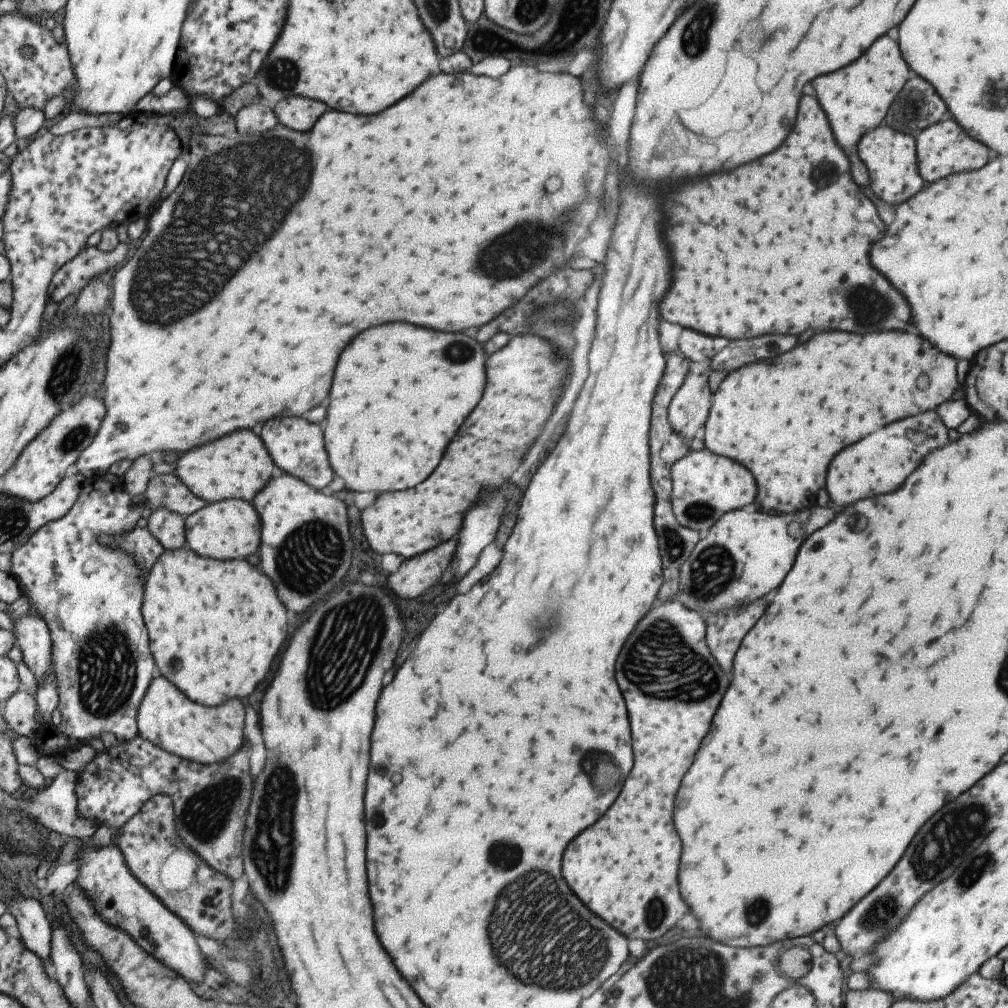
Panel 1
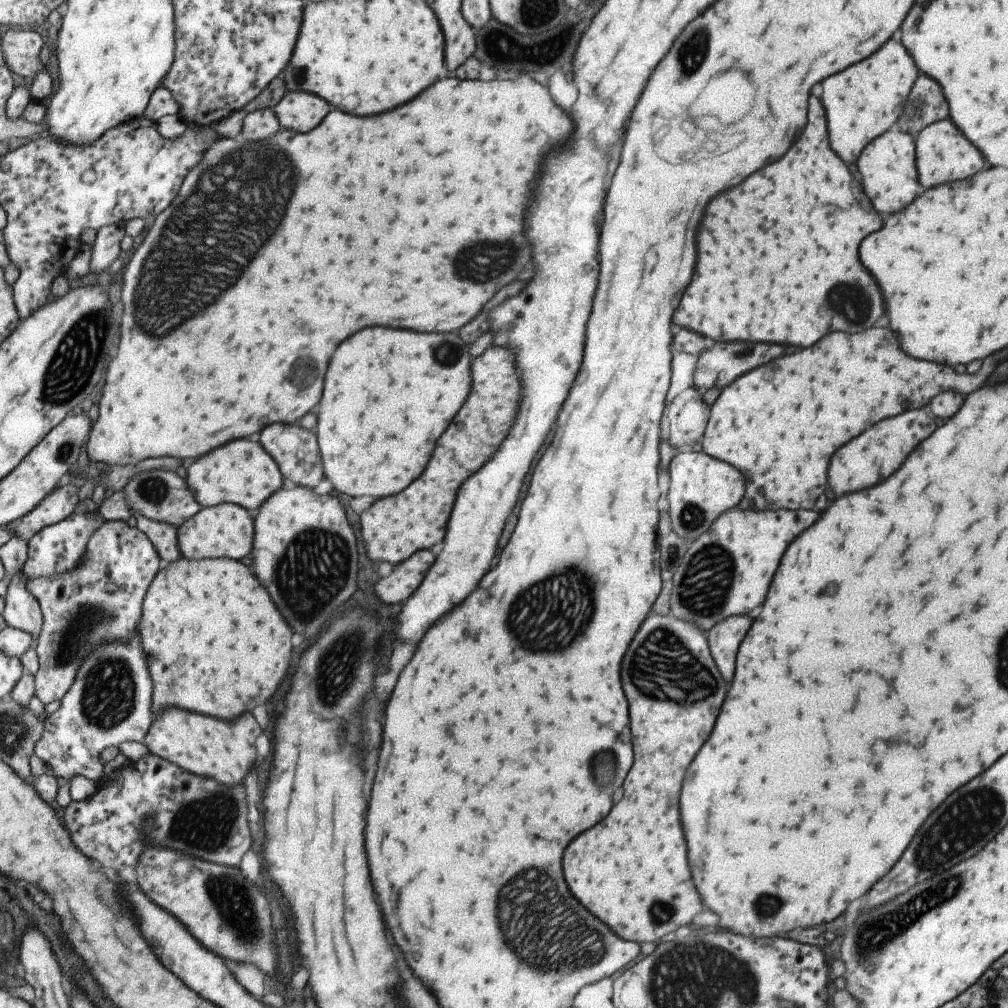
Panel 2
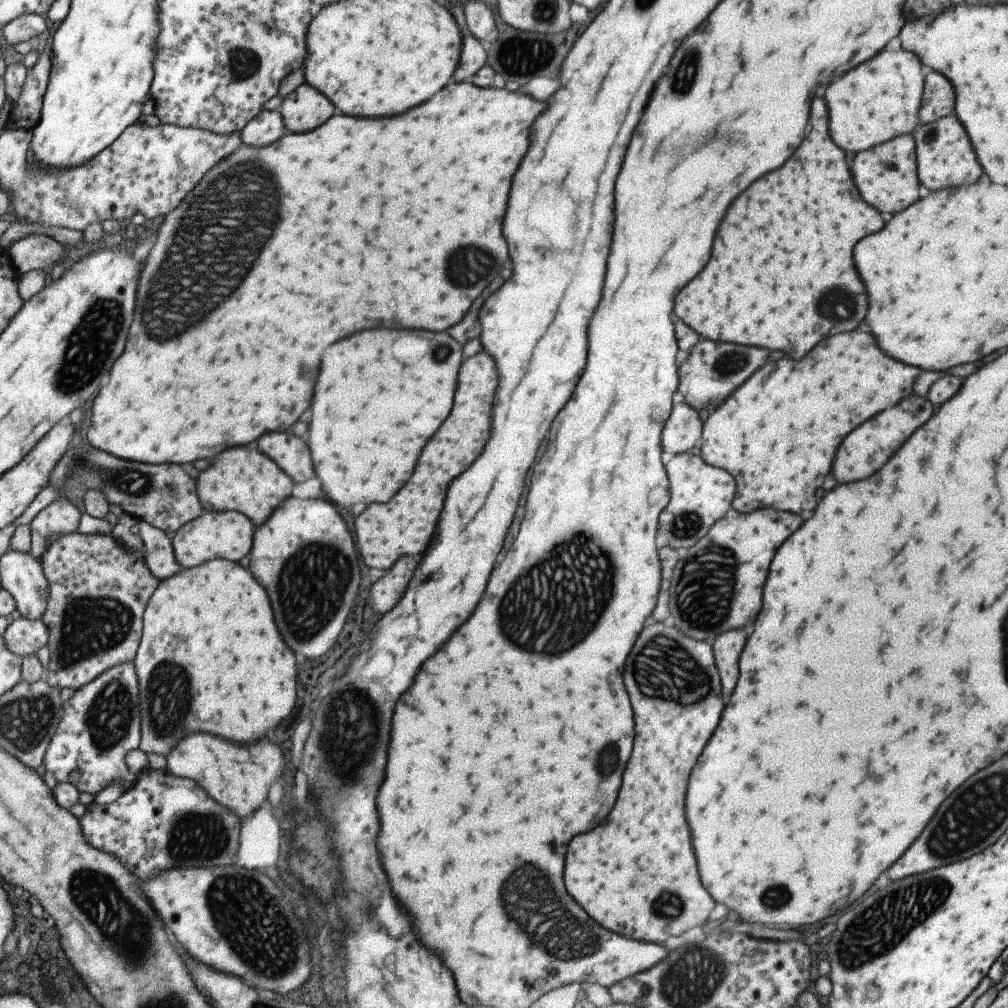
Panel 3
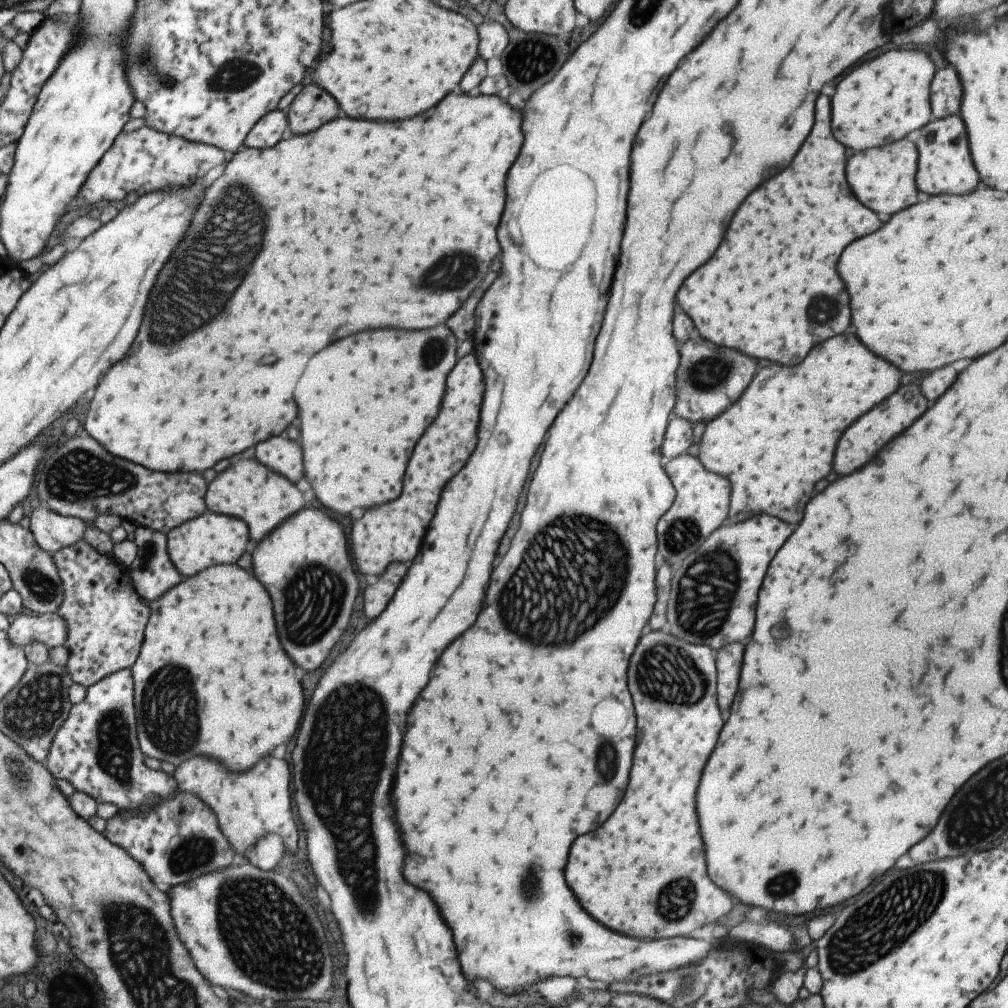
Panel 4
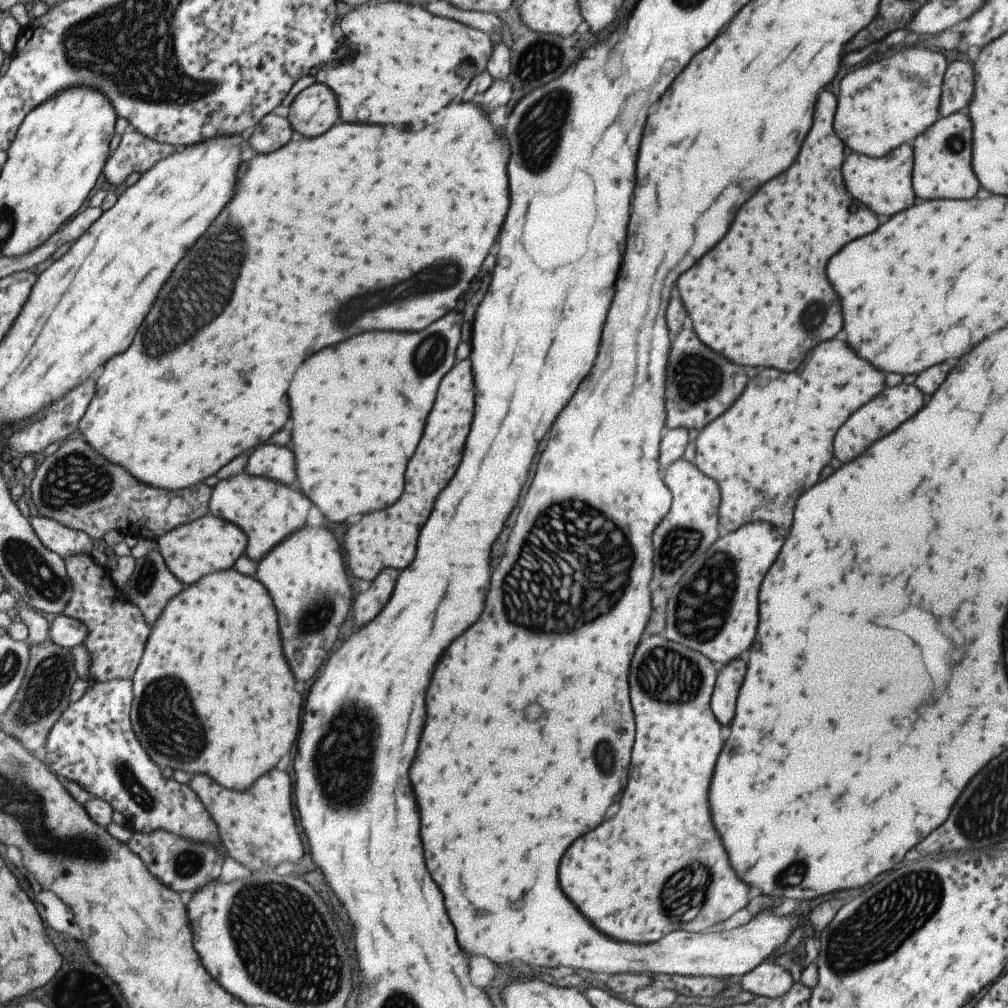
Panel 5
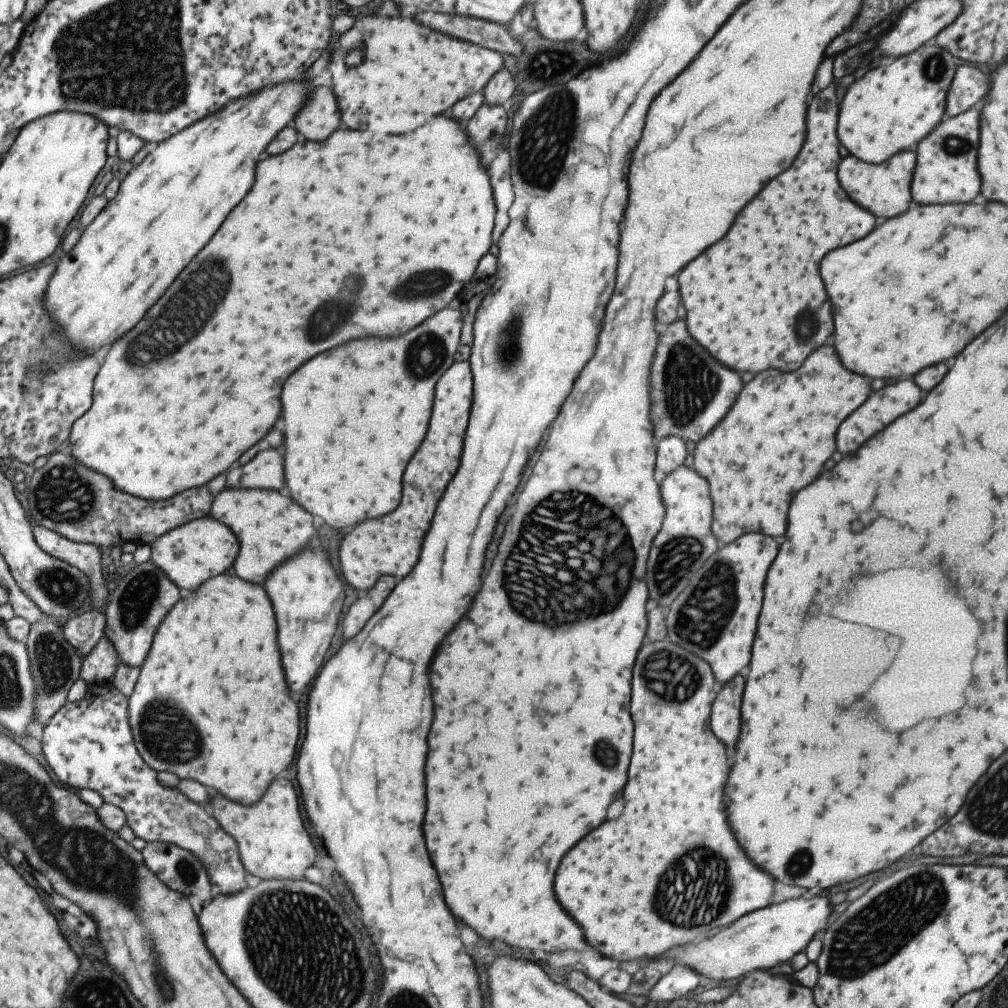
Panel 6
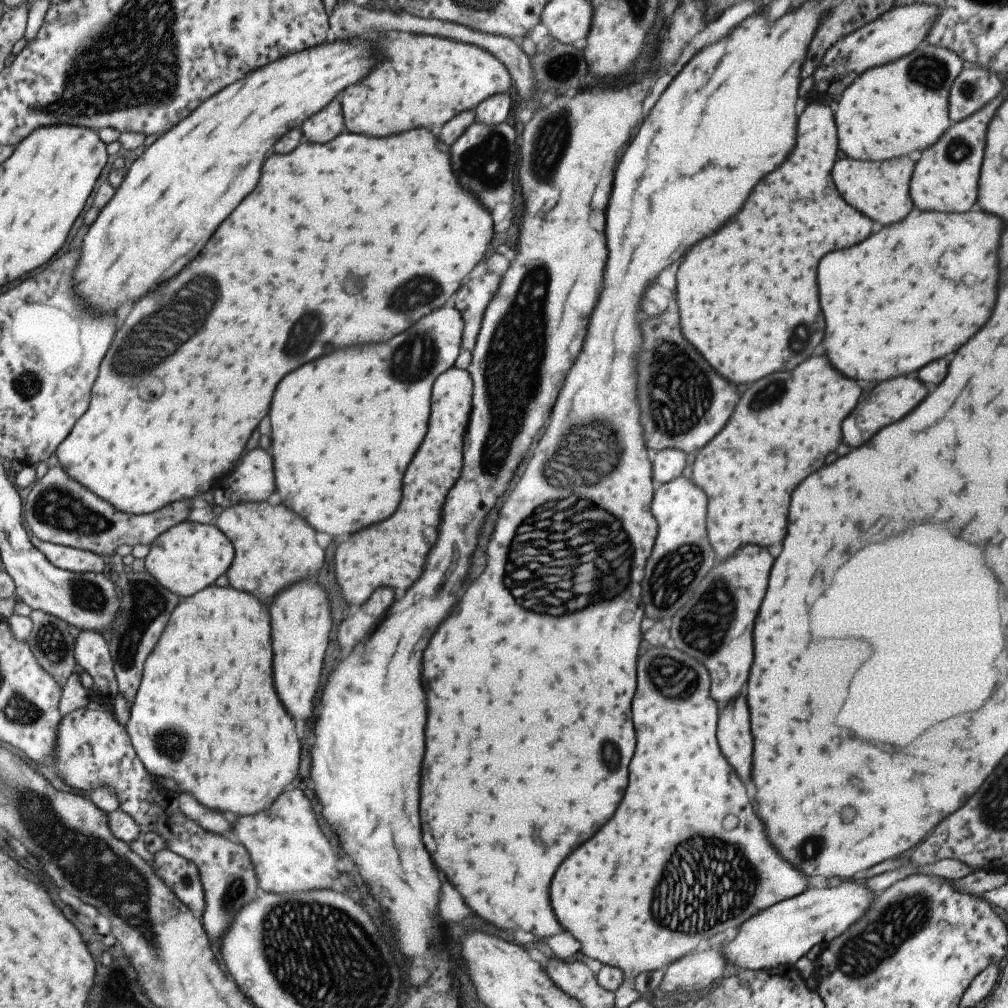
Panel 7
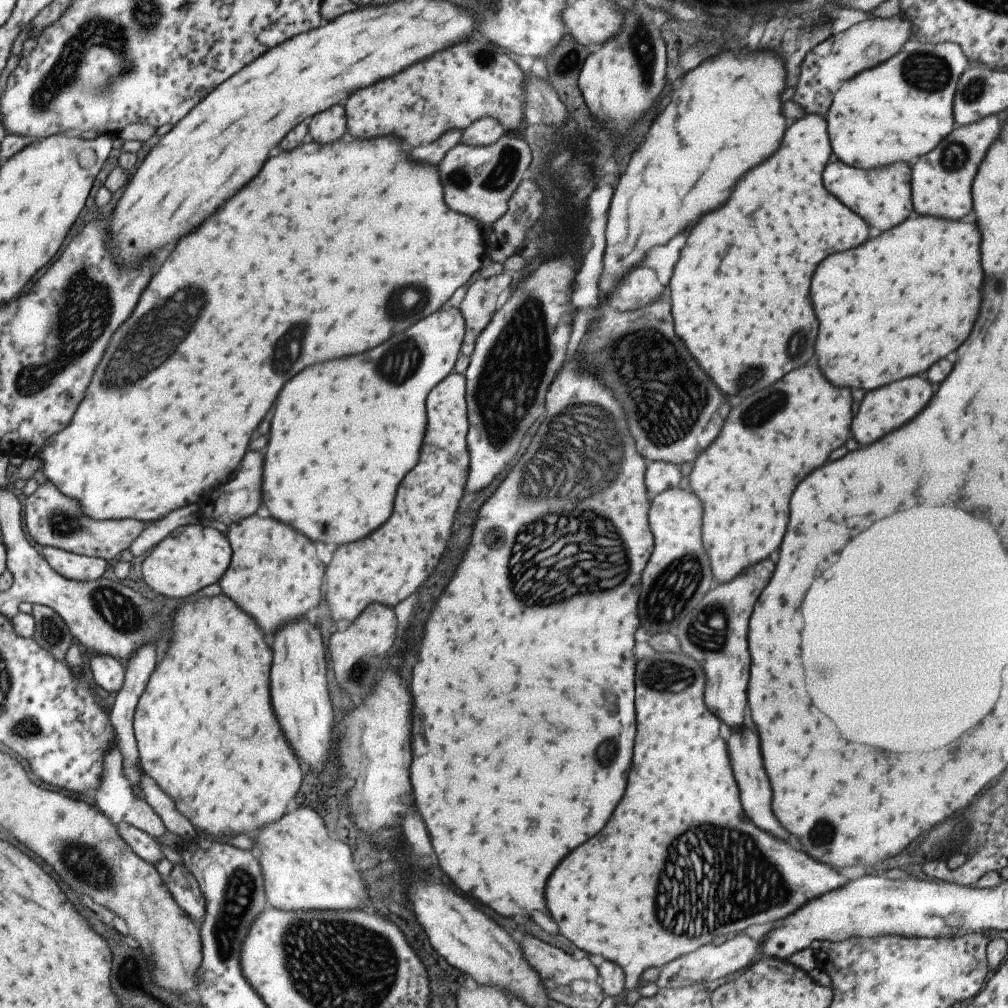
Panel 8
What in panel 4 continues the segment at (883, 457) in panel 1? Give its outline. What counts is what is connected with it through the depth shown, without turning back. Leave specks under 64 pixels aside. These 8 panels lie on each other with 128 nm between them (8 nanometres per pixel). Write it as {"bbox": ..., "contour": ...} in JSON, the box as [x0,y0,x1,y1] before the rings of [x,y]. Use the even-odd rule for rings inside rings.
{"bbox":[833,384,927,476],"contour":[[[913,384],[901,386],[893,396],[889,396],[887,400],[883,400],[881,404],[871,408],[867,414],[863,414],[859,420],[855,420],[845,430],[845,434],[841,434],[837,448],[835,448],[835,456],[833,456],[833,470],[839,476],[855,472],[863,464],[867,464],[891,438],[895,438],[899,432],[903,432],[907,426],[911,426],[915,422],[915,418],[919,418],[925,410],[927,410],[927,400],[921,396],[919,388]]]}

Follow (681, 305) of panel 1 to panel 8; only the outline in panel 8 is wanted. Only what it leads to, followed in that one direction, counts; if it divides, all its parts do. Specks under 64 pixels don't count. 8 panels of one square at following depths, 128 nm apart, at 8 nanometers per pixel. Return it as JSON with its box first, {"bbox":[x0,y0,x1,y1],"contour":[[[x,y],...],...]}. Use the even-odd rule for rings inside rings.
{"bbox":[669,114,867,396],"contour":[[[805,114],[795,120],[785,130],[779,150],[735,184],[727,206],[705,214],[691,228],[685,248],[673,266],[669,292],[675,334],[727,394],[749,396],[811,358],[817,332],[809,300],[811,272],[825,256],[855,248],[867,240],[867,224],[839,204],[821,184],[821,172],[832,151],[825,128],[825,118],[817,114]]]}

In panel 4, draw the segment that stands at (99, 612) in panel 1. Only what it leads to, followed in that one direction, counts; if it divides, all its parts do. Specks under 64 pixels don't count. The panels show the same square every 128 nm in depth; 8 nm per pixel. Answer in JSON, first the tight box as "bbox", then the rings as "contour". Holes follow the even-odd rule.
{"bbox":[44,669,179,811],"contour":[[[129,669],[115,672],[88,687],[85,698],[79,704],[70,707],[67,718],[53,736],[44,768],[55,780],[64,779],[75,791],[89,796],[97,805],[110,803],[115,805],[117,810],[148,811],[157,799],[172,797],[179,790],[171,776],[161,771],[150,770],[142,762],[145,756],[138,746],[132,689],[132,675]]]}

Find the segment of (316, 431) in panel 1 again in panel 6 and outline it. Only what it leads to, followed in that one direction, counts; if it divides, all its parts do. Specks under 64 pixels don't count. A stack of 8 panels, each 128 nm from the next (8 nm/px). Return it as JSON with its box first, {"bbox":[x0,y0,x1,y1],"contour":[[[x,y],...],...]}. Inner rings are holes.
{"bbox":[233,448,283,490],"contour":[[[275,448],[257,452],[233,474],[233,486],[279,490],[283,486],[283,460]]]}

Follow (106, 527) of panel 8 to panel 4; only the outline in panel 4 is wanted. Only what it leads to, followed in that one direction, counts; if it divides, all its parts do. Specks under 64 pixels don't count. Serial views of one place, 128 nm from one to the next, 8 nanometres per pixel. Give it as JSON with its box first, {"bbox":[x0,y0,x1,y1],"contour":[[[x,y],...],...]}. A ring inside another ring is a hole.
{"bbox":[32,432,207,535],"contour":[[[83,432],[81,436],[71,436],[62,446],[52,448],[45,455],[35,475],[32,496],[51,512],[55,512],[59,516],[79,518],[87,526],[93,525],[98,515],[115,515],[136,527],[151,528],[155,532],[167,535],[167,532],[179,524],[188,522],[206,511],[205,502],[203,502],[205,488],[207,488],[207,484],[199,474],[151,472],[143,466],[113,457],[109,452],[105,452],[91,436]]]}

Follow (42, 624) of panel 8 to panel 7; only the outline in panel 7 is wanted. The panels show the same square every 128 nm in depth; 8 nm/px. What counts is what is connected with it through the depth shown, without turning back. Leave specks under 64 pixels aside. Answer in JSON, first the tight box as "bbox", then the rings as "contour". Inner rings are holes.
{"bbox":[25,610,76,689],"contour":[[[32,610],[27,617],[31,627],[25,641],[31,654],[62,689],[76,664],[74,638],[67,630],[67,623],[38,610]]]}

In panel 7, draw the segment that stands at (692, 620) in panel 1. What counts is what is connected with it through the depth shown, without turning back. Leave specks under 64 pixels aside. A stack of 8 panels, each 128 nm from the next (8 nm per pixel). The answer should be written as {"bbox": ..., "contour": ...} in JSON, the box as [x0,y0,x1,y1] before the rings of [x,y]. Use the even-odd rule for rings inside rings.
{"bbox":[549,648,805,980],"contour":[[[651,648],[643,652],[637,660],[637,688],[631,700],[631,720],[635,728],[635,752],[629,762],[629,786],[615,810],[615,814],[599,828],[595,836],[589,838],[583,846],[575,848],[571,856],[559,864],[559,868],[553,874],[551,888],[549,888],[549,900],[553,914],[557,922],[581,944],[581,952],[590,959],[598,960],[602,965],[609,965],[622,970],[623,980],[634,980],[639,972],[657,970],[665,964],[676,961],[679,957],[693,951],[699,940],[707,940],[709,936],[717,934],[725,928],[735,928],[739,922],[749,918],[751,914],[762,911],[779,901],[794,897],[805,890],[805,876],[801,876],[797,870],[793,870],[787,862],[783,862],[771,844],[765,838],[765,832],[761,828],[761,822],[757,820],[751,800],[747,798],[745,788],[733,788],[729,784],[729,764],[719,752],[717,740],[715,740],[715,720],[717,720],[719,705],[709,694],[710,678],[707,669],[685,656],[679,650],[667,650],[667,648]]]}

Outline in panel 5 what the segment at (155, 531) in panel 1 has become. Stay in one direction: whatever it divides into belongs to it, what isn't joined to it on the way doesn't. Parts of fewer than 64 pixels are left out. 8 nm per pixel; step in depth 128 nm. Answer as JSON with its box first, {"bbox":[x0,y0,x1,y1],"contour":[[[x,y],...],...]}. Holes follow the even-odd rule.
{"bbox":[125,547,183,628],"contour":[[[157,547],[134,561],[125,600],[143,613],[151,628],[165,602],[182,590],[183,583],[168,571]]]}

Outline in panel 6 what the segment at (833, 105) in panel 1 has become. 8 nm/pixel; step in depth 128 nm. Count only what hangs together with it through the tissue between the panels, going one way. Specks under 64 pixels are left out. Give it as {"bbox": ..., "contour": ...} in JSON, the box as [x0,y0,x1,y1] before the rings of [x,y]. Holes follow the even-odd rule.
{"bbox":[837,45,956,163],"contour":[[[919,45],[905,56],[893,58],[889,64],[881,64],[867,74],[863,74],[859,80],[855,80],[845,96],[841,98],[839,112],[837,112],[837,138],[841,146],[855,158],[865,160],[868,163],[880,163],[893,156],[895,152],[901,152],[905,148],[913,148],[915,142],[919,142],[925,134],[929,134],[939,122],[941,122],[945,106],[945,92],[949,88],[954,70],[956,58],[942,48]]]}

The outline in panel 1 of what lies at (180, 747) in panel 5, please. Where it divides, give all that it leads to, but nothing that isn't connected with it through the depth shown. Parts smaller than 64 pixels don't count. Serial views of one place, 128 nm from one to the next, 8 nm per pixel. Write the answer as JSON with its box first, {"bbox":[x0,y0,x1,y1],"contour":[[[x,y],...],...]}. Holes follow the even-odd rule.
{"bbox":[140,548,287,706],"contour":[[[189,548],[162,550],[146,574],[140,611],[159,674],[177,684],[189,700],[203,706],[215,706],[231,696],[245,698],[267,676],[271,662],[287,638],[287,610],[263,572],[245,560],[223,562],[203,558]]]}

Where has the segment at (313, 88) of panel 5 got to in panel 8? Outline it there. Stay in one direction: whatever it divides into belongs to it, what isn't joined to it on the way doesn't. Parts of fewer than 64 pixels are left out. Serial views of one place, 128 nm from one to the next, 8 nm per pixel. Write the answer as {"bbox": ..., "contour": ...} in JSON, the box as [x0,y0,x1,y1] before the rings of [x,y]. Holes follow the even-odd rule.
{"bbox":[307,104,345,144],"contour":[[[335,104],[335,106],[315,114],[309,120],[309,124],[307,124],[307,132],[319,144],[329,144],[329,142],[341,138],[341,134],[345,132],[345,112],[343,112],[343,106]]]}

